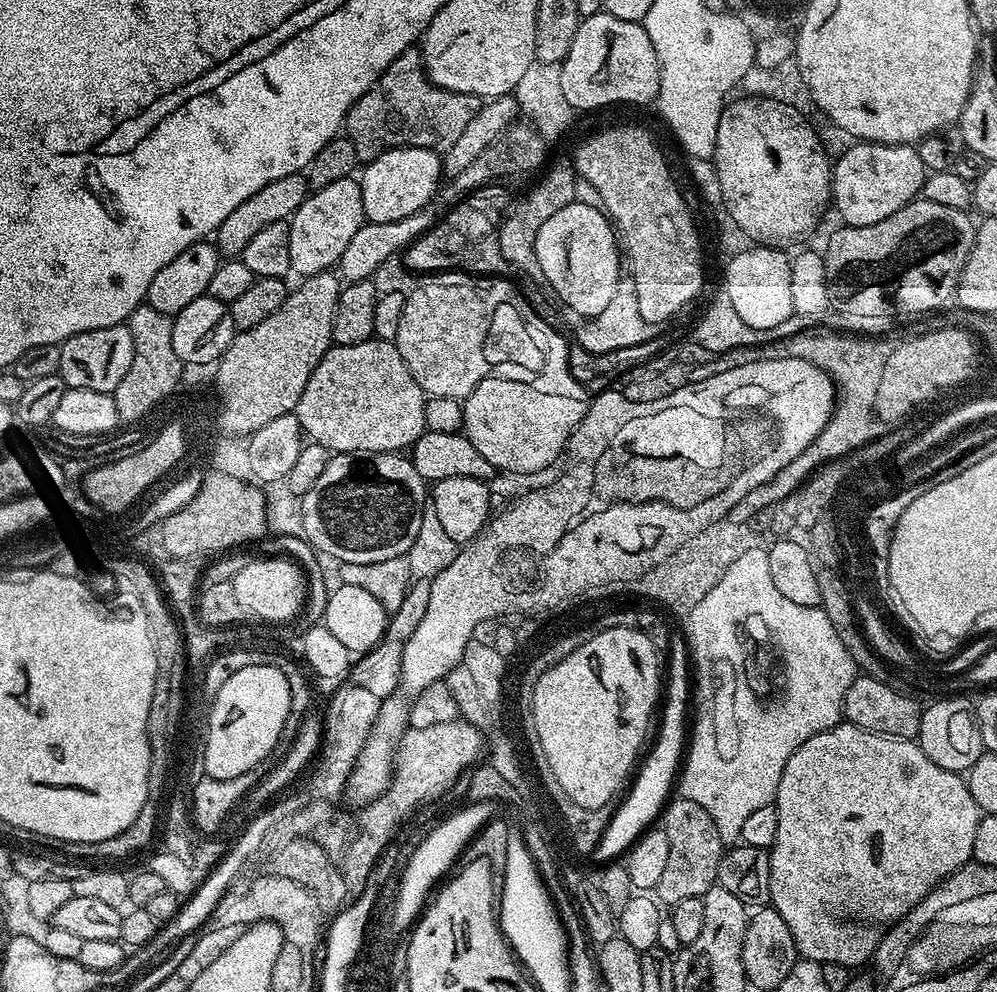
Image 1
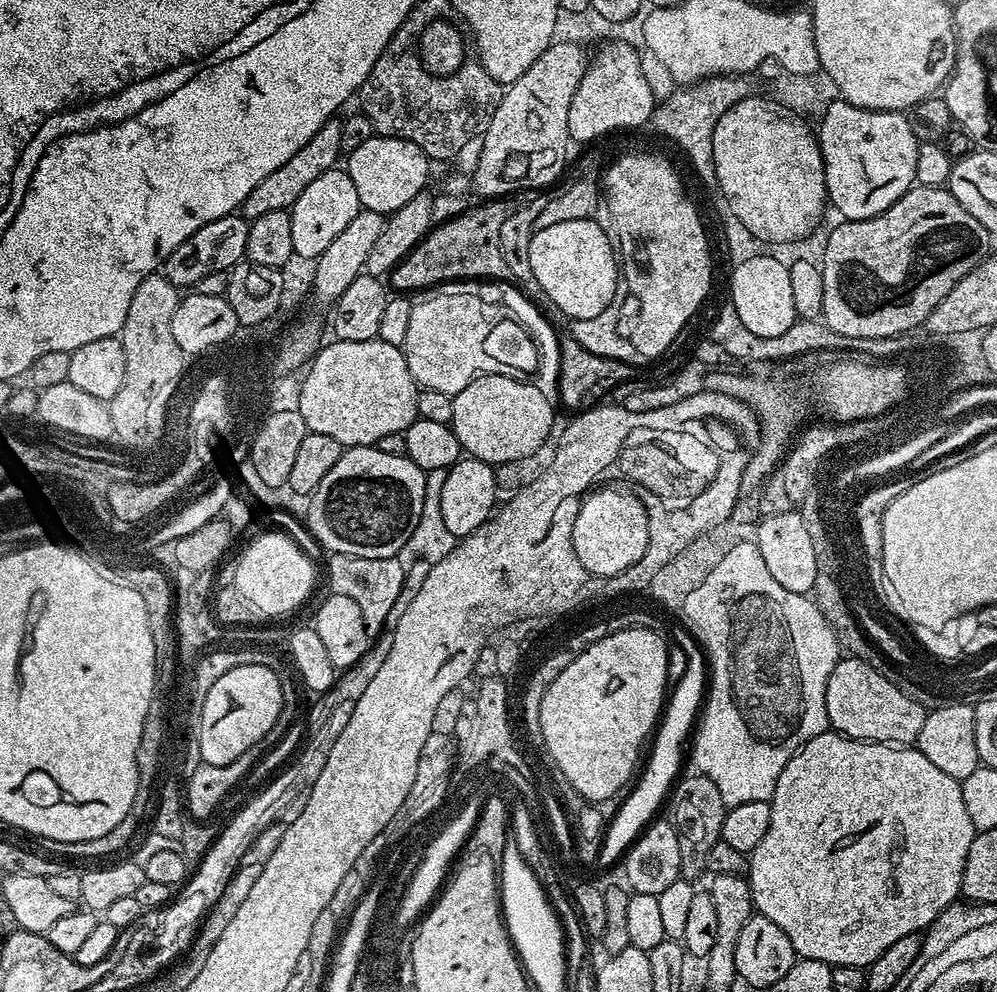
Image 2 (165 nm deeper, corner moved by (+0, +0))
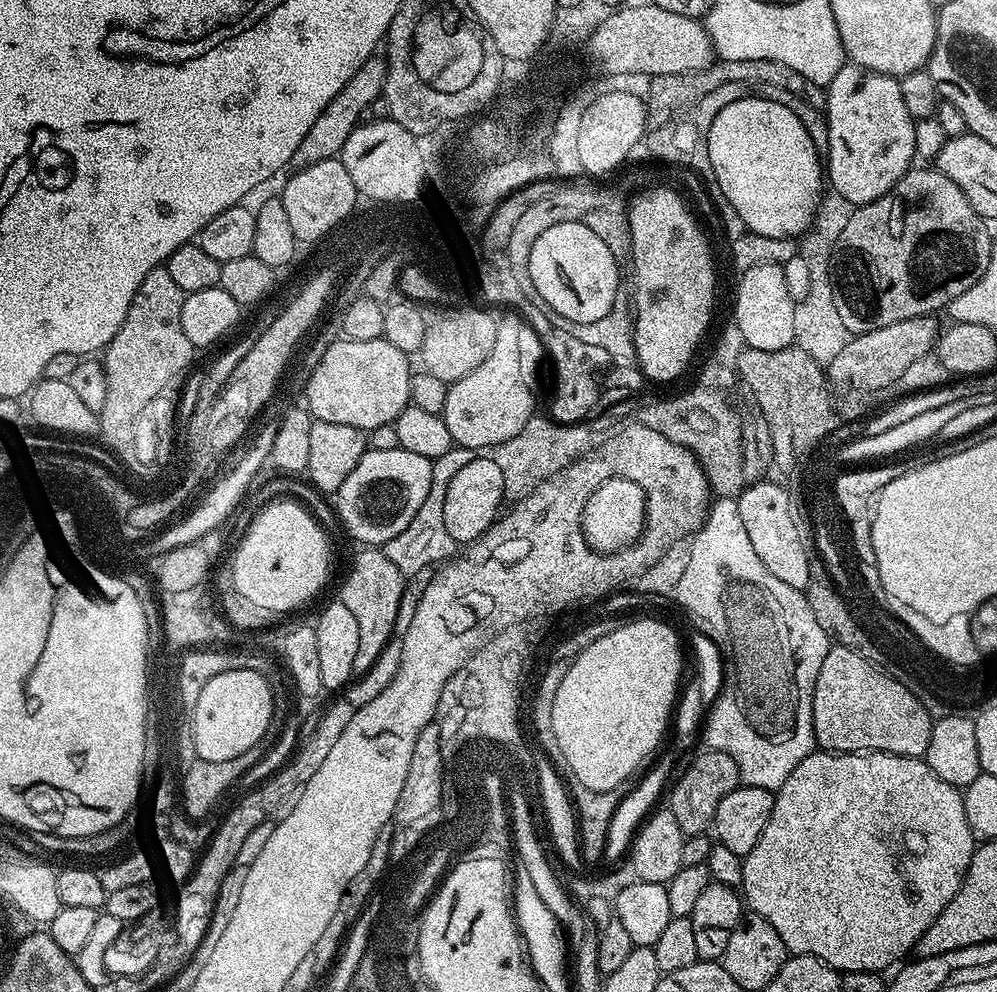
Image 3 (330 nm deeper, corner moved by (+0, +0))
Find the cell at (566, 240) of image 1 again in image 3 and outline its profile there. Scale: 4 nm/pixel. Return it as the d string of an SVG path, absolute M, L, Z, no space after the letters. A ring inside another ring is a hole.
M562 222L545 230L530 253L530 275L542 294L563 318L578 323L598 322L618 297L622 268L612 268L616 256L608 256L602 238L578 222Z

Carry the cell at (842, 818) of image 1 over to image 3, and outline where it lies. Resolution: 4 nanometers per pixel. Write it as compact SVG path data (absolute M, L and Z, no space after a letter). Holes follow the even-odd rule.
M814 750L798 766L794 766L794 774L782 782L775 793L774 810L770 810L770 822L766 822L766 830L762 830L762 838L754 842L754 850L743 857L744 883L742 896L755 915L766 918L774 930L778 930L778 938L788 947L793 956L813 956L826 962L831 968L843 974L854 970L883 973L891 964L899 965L907 952L915 949L918 938L946 910L950 898L958 894L958 886L962 886L962 878L970 866L972 856L976 853L978 841L972 835L966 822L966 810L961 789L950 786L950 782L942 782L934 770L923 759L914 756L895 756L889 752L826 752Z

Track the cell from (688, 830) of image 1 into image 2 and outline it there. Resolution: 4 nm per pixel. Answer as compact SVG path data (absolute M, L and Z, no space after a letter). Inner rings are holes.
M699 774L691 775L681 775L677 779L667 797L666 812L668 808L670 823L678 834L678 850L682 854L681 877L696 882L700 875L705 875L710 850L720 840L726 805L722 802L722 794L718 794L718 786L714 786L710 778Z

